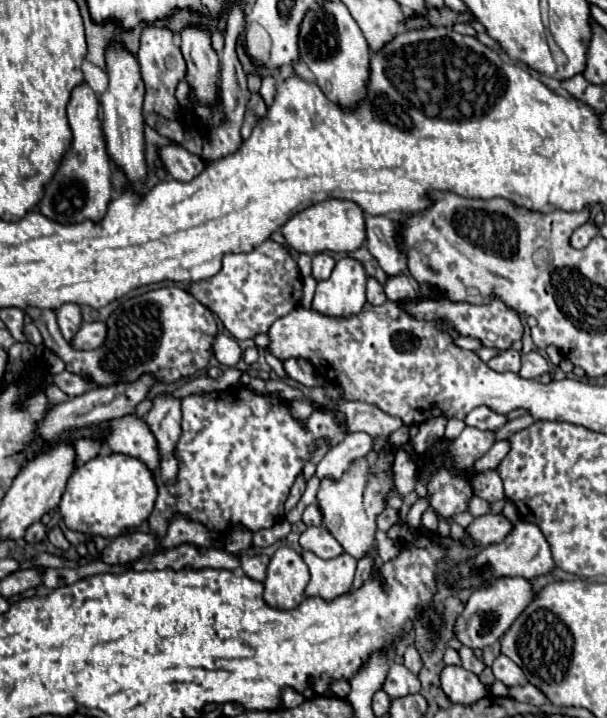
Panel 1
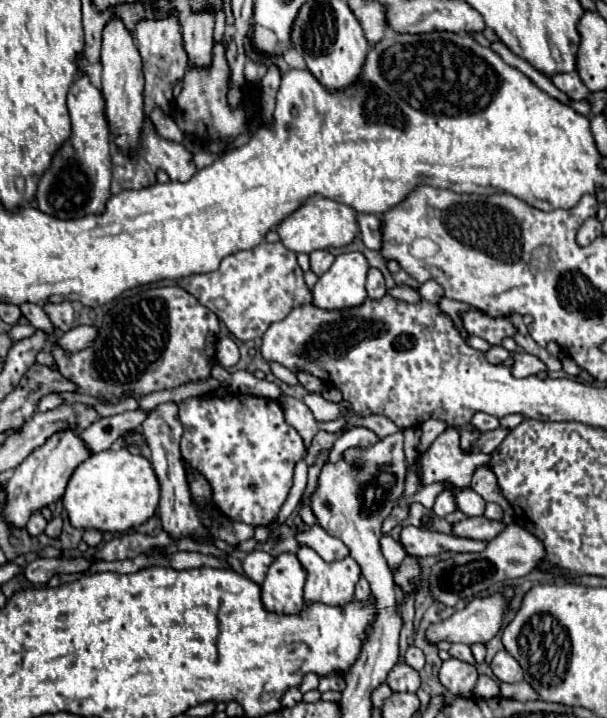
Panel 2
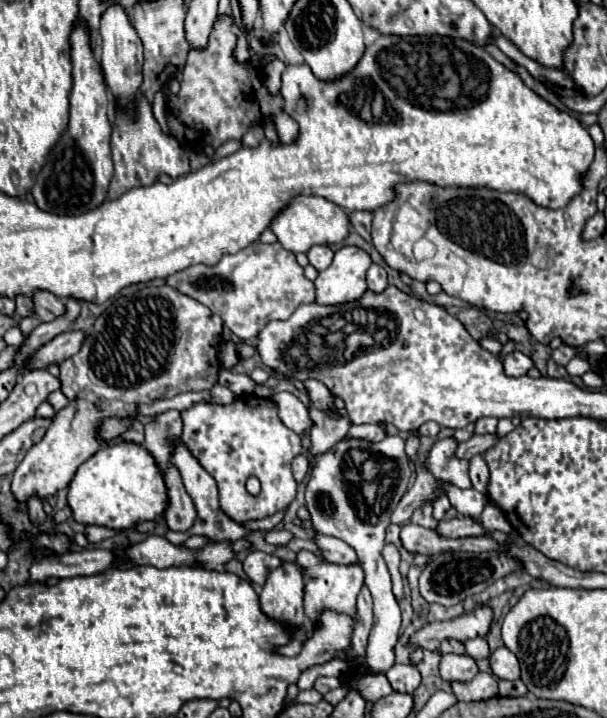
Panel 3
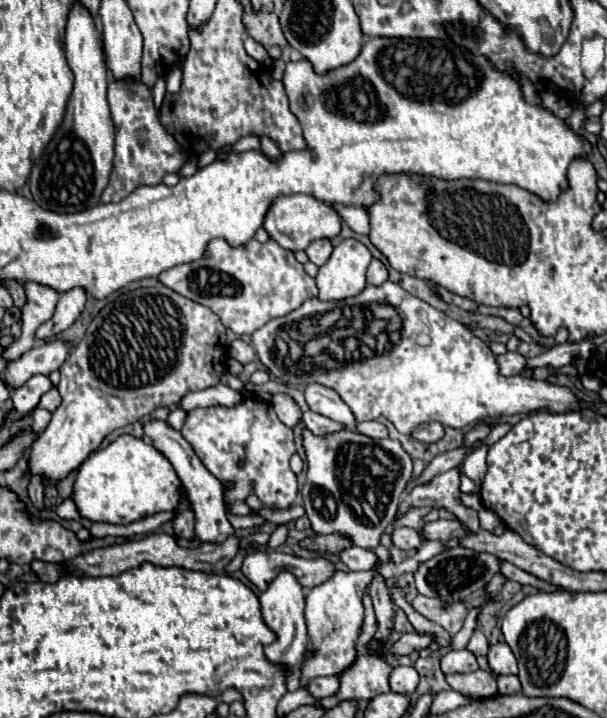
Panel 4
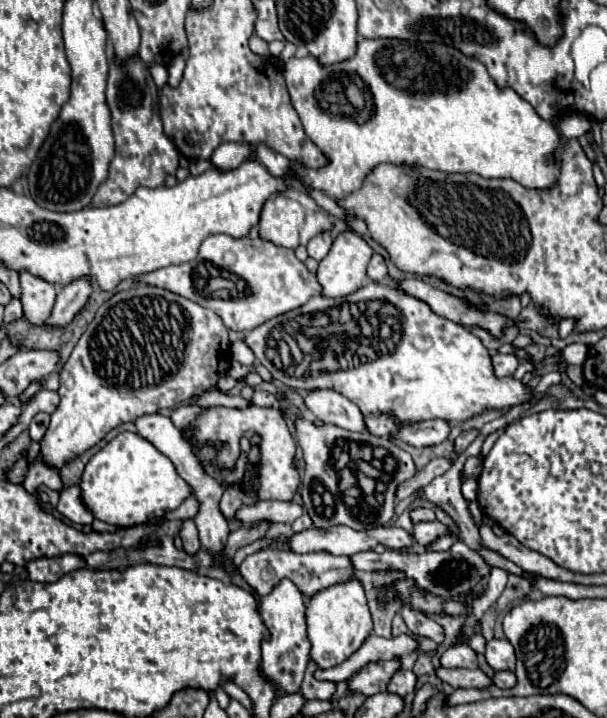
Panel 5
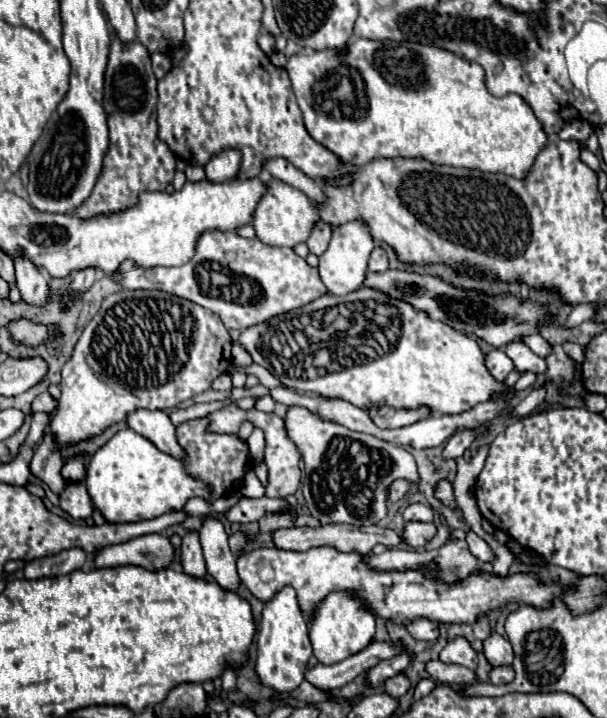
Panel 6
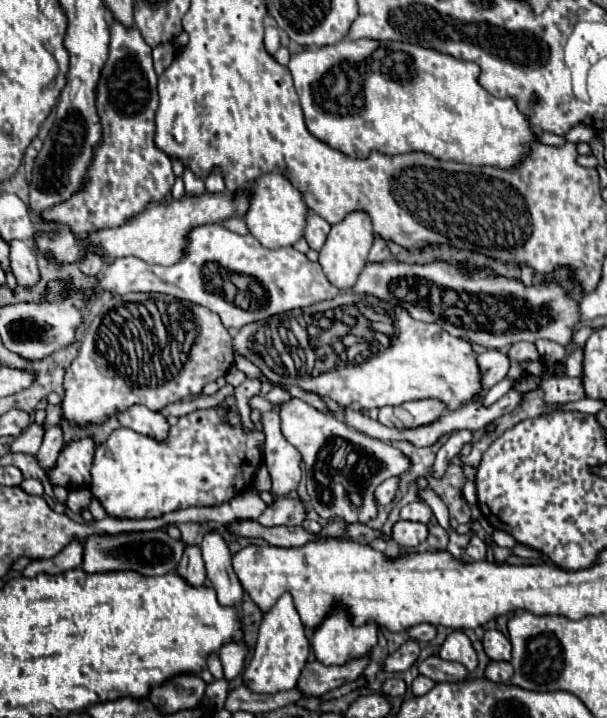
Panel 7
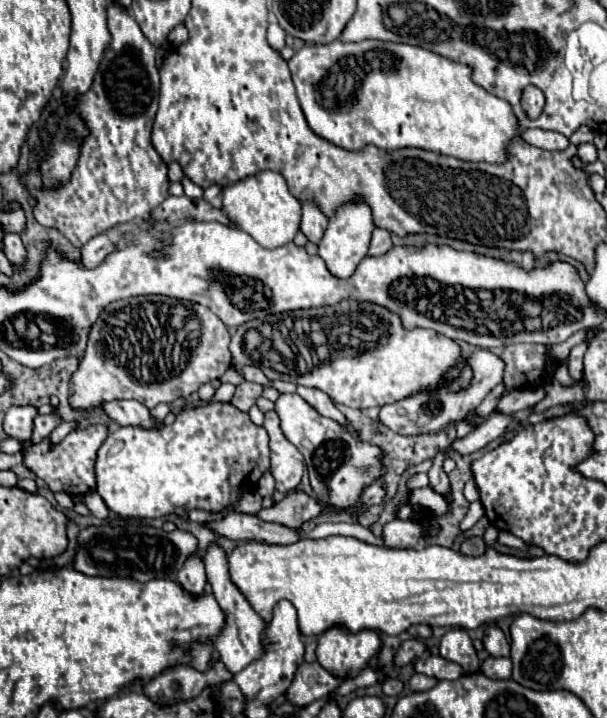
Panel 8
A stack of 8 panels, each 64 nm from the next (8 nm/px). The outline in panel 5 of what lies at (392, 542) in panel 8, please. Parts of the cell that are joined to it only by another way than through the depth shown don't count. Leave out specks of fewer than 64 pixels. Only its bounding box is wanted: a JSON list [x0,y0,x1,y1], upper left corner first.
[412,520,450,546]

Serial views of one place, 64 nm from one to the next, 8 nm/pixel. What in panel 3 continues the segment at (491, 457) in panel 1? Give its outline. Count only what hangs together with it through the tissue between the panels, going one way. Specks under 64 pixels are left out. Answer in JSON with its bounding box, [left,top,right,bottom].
[426,436,472,488]

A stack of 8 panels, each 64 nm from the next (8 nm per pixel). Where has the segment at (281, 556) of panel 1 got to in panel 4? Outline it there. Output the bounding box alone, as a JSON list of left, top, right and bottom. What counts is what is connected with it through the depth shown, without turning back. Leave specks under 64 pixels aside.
[260,570,310,692]

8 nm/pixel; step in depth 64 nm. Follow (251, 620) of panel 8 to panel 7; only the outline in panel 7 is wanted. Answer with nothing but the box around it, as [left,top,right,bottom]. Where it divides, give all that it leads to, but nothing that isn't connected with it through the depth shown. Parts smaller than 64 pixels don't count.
[202,530,246,682]

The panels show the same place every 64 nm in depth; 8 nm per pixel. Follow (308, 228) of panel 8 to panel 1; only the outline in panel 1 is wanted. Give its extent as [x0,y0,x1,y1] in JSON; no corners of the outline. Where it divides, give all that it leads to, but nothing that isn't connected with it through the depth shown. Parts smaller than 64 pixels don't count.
[312,254,336,282]

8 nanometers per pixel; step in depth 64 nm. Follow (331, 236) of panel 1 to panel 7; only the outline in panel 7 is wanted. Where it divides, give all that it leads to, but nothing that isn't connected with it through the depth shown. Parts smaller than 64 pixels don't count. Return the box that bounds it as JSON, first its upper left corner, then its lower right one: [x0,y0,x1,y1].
[244,174,308,248]

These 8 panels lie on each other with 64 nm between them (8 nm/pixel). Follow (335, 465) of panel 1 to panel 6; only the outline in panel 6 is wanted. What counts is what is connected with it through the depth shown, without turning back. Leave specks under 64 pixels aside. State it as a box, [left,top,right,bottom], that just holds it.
[372,408,430,428]

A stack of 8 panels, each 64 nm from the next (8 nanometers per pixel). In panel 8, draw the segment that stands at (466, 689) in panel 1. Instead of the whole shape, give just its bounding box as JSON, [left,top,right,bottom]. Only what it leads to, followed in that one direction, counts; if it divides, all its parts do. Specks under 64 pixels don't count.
[440,630,480,672]

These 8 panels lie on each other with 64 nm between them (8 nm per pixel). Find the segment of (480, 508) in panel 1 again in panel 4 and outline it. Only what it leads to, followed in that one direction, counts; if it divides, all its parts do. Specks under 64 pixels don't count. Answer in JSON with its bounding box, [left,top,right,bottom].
[458,492,482,512]

